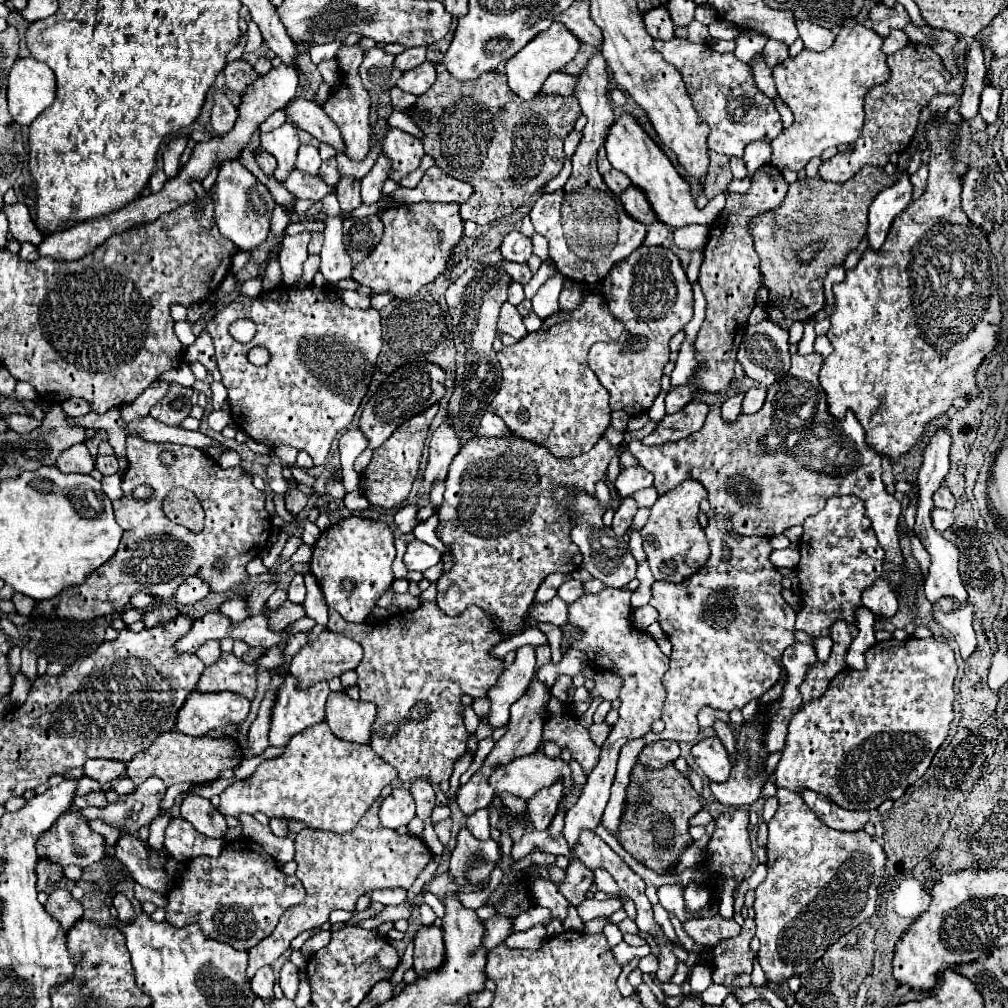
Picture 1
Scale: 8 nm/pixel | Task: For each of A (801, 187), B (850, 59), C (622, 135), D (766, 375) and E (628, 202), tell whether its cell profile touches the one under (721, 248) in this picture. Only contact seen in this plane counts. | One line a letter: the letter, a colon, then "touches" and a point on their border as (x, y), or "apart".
A: touches (752, 237)
B: touches (776, 166)
C: touches (721, 210)
D: touches (740, 342)
E: apart

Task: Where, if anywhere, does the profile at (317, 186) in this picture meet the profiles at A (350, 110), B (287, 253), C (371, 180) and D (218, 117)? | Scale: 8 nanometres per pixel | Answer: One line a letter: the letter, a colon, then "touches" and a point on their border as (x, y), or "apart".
A: apart
B: apart
C: apart
D: apart

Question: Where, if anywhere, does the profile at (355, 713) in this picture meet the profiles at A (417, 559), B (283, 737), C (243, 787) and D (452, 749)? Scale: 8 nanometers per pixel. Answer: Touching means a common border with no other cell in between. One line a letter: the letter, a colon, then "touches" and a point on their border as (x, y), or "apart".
A: apart
B: touches (324, 706)
C: touches (341, 738)
D: touches (375, 716)

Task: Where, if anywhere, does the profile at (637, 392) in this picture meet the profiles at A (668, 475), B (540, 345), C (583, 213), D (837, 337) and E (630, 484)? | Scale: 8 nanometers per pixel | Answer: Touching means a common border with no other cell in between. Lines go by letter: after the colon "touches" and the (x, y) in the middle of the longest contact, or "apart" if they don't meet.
A: apart
B: touches (597, 376)
C: touches (620, 261)
D: apart
E: apart

